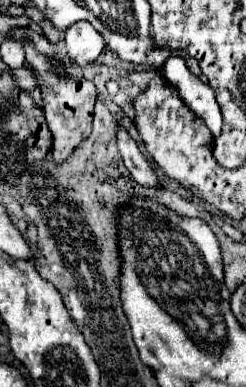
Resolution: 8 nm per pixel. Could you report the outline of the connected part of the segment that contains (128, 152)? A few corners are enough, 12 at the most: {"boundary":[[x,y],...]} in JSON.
{"boundary":[[117,124],[117,148],[131,176],[143,186],[159,186],[137,142]]}

